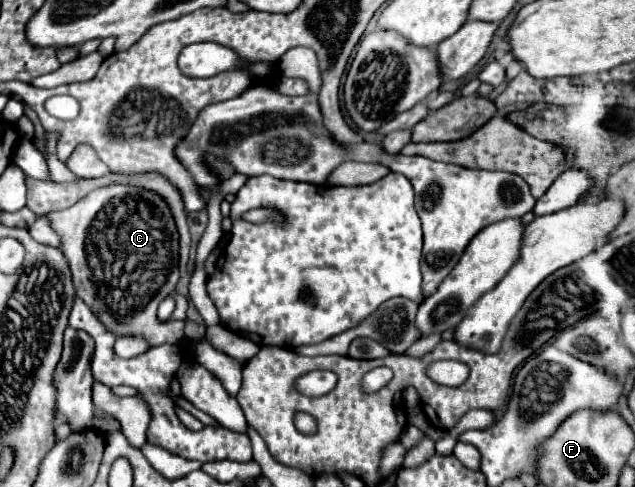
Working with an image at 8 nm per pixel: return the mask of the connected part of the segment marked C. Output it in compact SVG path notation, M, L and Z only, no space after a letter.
M111 185L95 189L73 207L65 211L51 211L45 217L49 219L53 231L61 239L61 251L69 261L77 295L99 317L105 329L109 329L117 337L127 337L127 335L143 337L151 347L163 343L177 343L181 337L185 337L183 335L185 321L161 323L157 319L157 305L175 291L175 285L179 281L179 269L177 269L179 235L167 203L159 195L137 187Z

